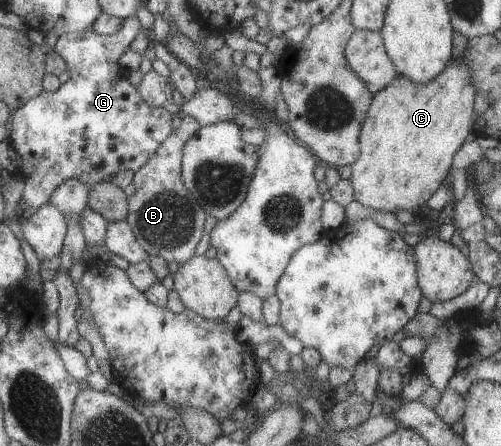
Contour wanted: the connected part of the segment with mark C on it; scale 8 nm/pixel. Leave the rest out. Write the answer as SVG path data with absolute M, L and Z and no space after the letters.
M464 57L450 58L442 71L428 82L417 84L398 74L380 91L373 94L359 133L359 156L350 166L349 177L353 199L372 210L385 212L405 209L419 214L425 201L440 187L449 175L454 153L471 133L475 87L472 70Z

